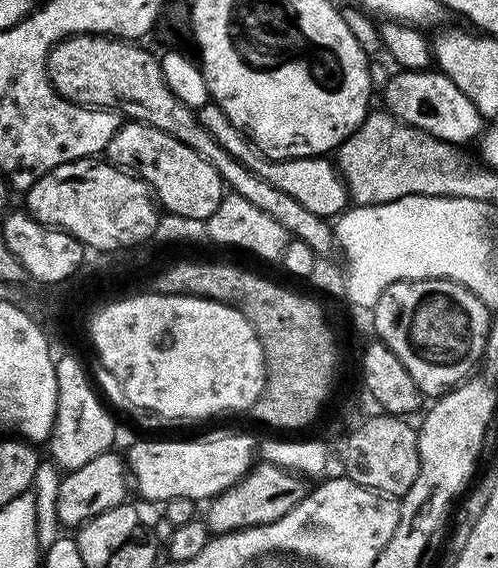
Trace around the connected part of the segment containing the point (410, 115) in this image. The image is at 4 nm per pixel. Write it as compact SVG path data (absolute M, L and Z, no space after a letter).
M400 70L396 73L397 76L390 77L384 88L383 107L390 115L453 146L464 146L467 140L475 141L481 135L482 117L474 102L470 102L470 98L466 98L466 94L462 94L443 72Z

